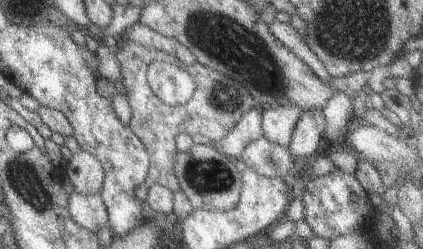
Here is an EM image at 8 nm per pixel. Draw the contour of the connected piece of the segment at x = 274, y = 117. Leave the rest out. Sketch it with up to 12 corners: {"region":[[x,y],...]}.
{"region":[[290,104],[261,108],[261,136],[286,148],[301,113]]}

